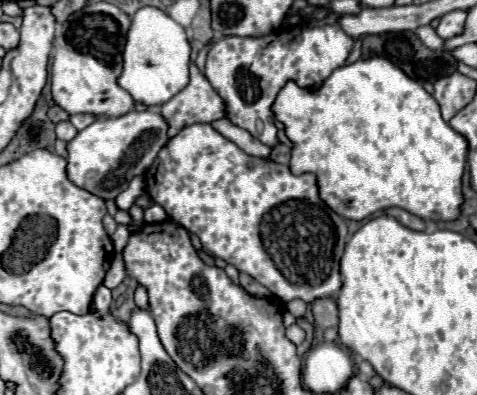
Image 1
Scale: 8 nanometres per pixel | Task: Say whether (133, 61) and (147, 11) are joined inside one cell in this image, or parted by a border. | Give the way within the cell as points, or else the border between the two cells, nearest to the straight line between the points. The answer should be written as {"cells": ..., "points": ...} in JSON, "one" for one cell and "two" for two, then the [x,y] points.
{"cells":"one","points":[[144,39]]}

